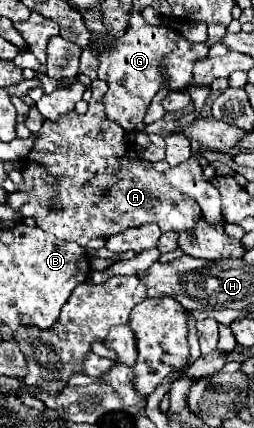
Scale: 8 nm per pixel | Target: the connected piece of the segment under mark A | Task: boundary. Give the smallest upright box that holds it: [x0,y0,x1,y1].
[16,80,202,246]

